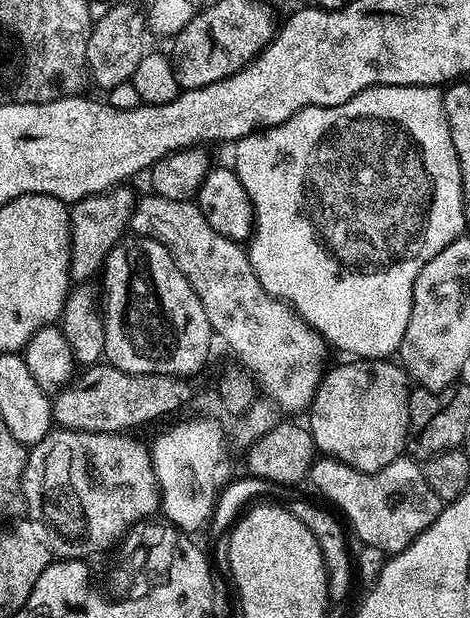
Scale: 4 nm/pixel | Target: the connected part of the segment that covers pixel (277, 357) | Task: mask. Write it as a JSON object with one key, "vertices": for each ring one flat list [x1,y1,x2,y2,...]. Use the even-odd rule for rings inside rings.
{"vertices":[[149,193,149,198,141,197,132,209,130,230,133,235,154,238,170,251,178,264,182,276,194,288,198,300,202,300,202,308,206,308,206,320,210,320,213,335,228,341,228,346,240,357,243,369,255,379,263,397,276,403,281,411,307,411,311,406,320,380,326,373,326,366,320,361,330,353,330,347,317,330,307,325,303,318,278,298,272,298,260,286,258,276,252,271,247,249,241,243,232,242,226,236,218,236,210,224,206,224,206,216,202,216,195,201,170,200,158,193]]}

